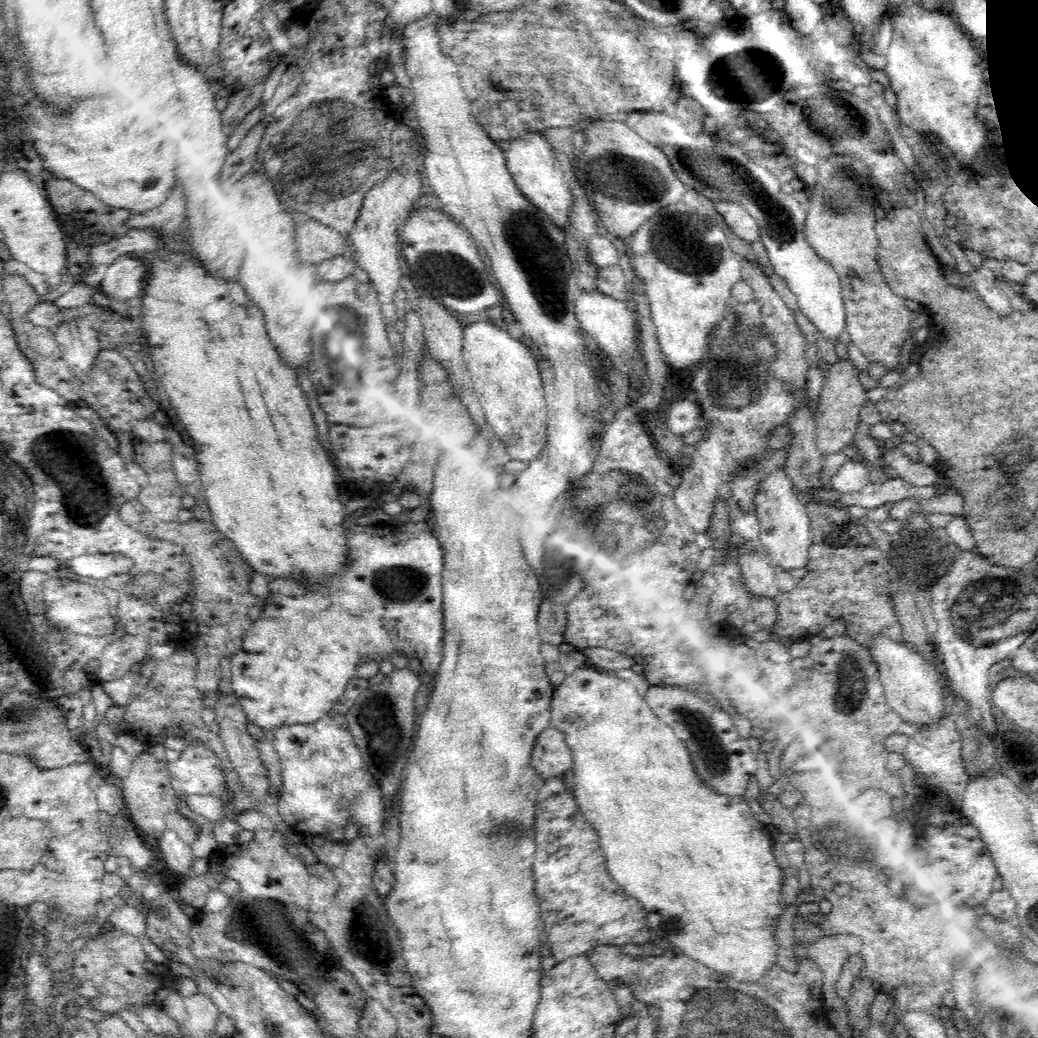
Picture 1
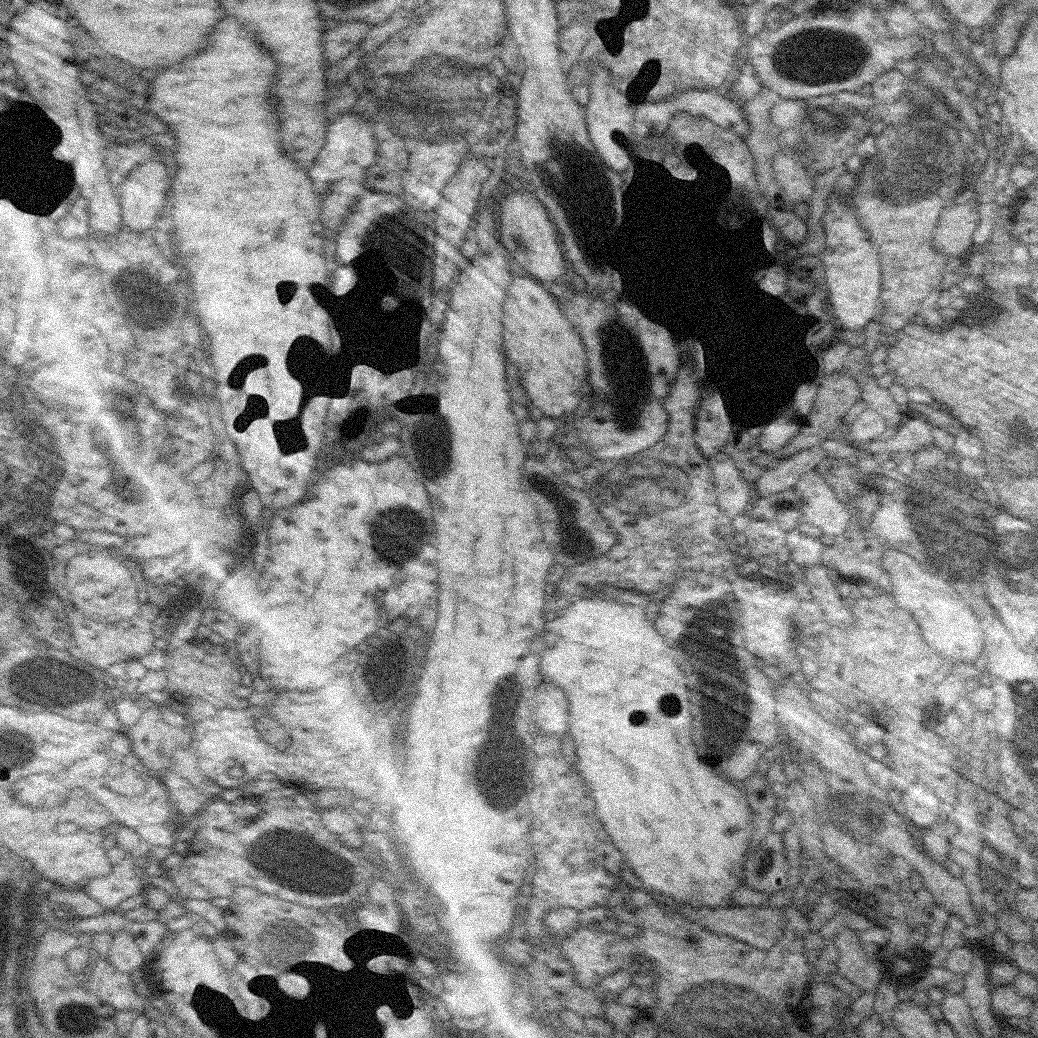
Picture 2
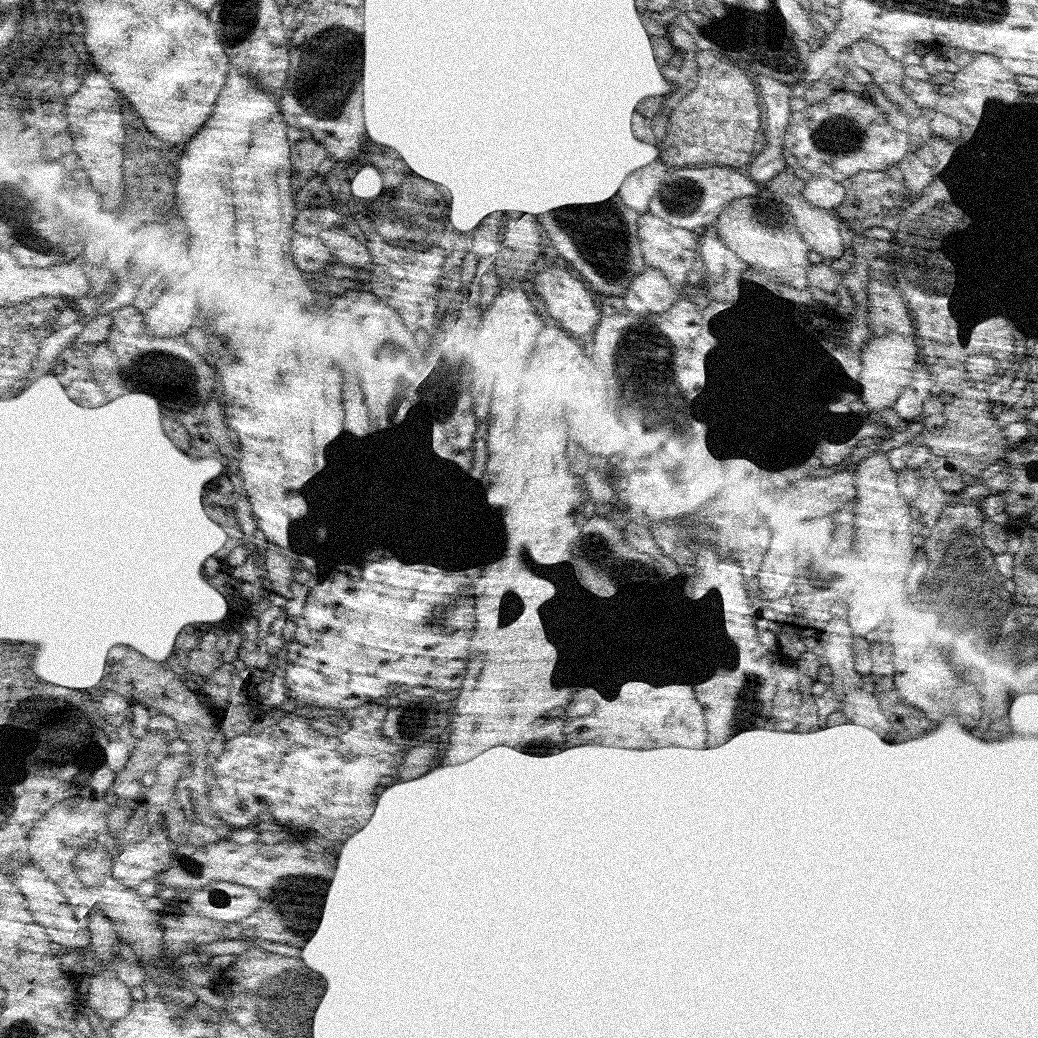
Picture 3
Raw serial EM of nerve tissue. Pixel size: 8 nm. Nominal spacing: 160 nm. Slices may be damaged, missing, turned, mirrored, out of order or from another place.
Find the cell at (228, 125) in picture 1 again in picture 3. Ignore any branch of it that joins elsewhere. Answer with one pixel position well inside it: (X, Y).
(306, 158)

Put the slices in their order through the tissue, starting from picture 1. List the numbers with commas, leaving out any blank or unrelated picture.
1, 2, 3

